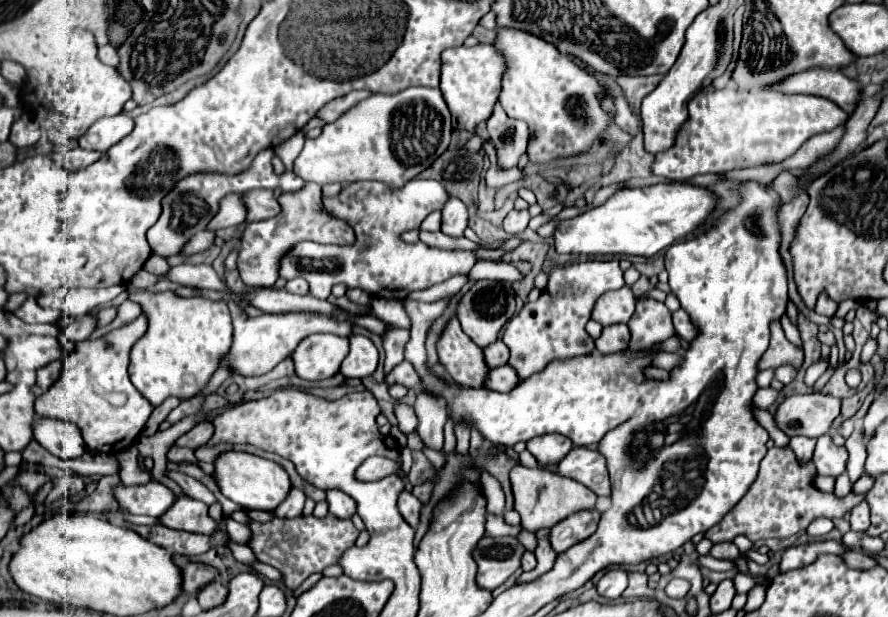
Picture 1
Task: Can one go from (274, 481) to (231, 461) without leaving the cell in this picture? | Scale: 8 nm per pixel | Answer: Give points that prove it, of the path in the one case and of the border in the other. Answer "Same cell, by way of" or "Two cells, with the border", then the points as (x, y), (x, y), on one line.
Same cell, by way of (253, 471)

